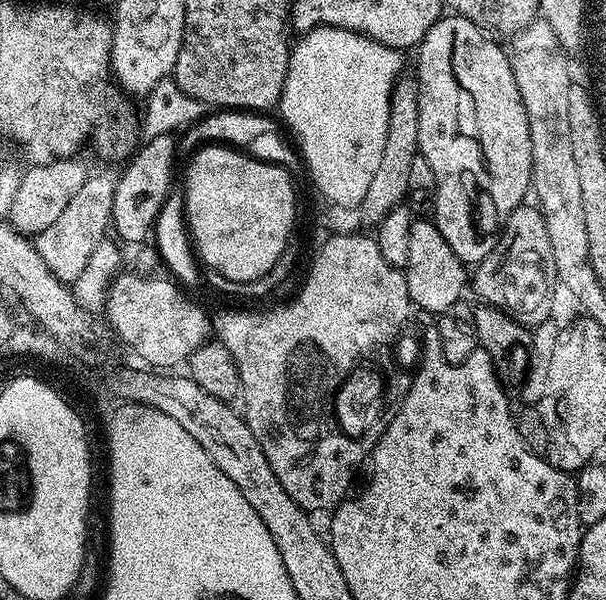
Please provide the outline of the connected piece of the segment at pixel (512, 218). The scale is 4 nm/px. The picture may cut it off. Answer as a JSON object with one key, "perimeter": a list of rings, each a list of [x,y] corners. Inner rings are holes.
{"perimeter":[[[523,203],[510,212],[506,224],[501,226],[498,242],[477,262],[472,269],[472,293],[483,305],[491,305],[504,311],[512,319],[527,327],[539,325],[551,316],[550,304],[553,303],[554,289],[558,279],[558,268],[552,259],[552,239],[548,235],[548,227],[544,223],[542,210],[534,203]]]}

